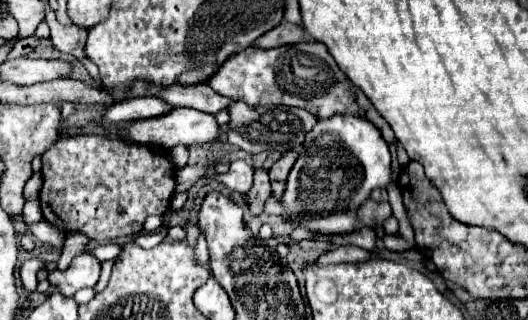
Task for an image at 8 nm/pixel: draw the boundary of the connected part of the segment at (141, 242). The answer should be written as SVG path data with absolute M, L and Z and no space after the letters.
M166 217L164 222L164 228L160 233L153 233L153 234L141 234L135 239L135 244L144 248L144 249L151 249L154 246L158 245L162 242L165 237L166 233L169 229L169 218Z

